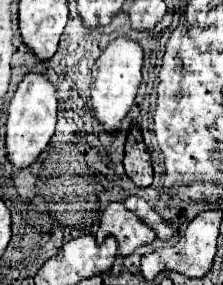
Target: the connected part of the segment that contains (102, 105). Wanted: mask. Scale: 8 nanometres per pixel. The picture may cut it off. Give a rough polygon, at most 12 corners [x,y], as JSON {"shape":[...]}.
{"shape":[[114,39],[92,75],[92,111],[118,133],[142,81],[142,47]]}

